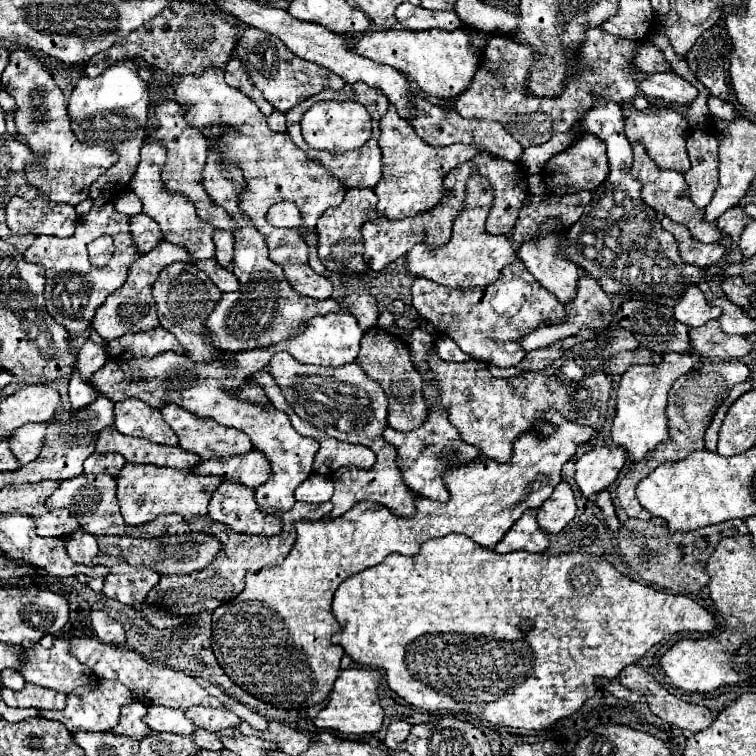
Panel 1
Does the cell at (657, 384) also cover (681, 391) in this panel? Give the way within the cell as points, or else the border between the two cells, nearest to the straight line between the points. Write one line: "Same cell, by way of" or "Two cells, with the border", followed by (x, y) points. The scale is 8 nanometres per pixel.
Two cells, with the border (662, 443), (669, 439), (668, 418), (665, 410), (668, 402), (668, 393), (671, 391), (672, 385), (682, 375), (685, 375), (698, 365)

